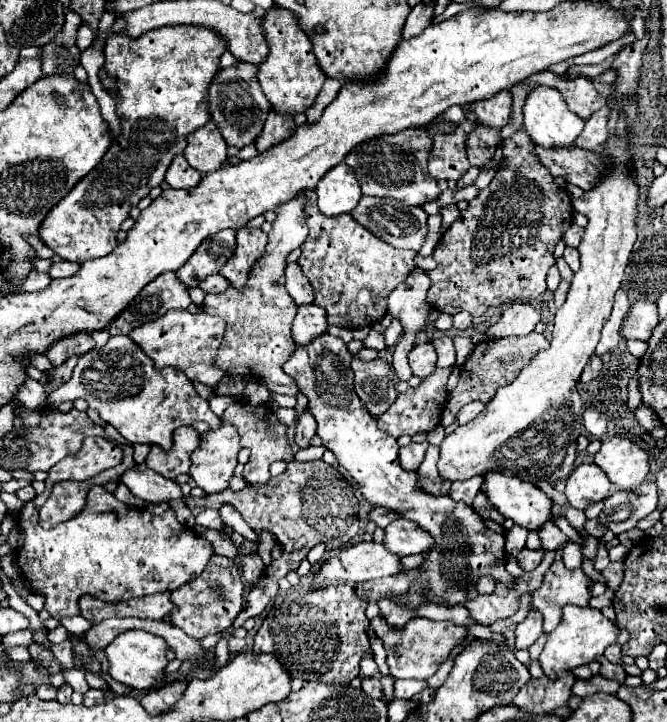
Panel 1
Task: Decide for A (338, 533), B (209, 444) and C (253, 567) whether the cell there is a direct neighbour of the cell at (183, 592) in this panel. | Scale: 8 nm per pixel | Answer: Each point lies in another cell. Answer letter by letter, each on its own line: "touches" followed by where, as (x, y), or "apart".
A: touches (244, 604)
B: apart
C: touches (241, 577)

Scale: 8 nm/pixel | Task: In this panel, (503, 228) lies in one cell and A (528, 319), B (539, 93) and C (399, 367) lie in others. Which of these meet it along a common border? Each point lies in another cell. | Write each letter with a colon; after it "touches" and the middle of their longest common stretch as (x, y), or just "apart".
A: touches (515, 302)
B: touches (528, 135)
C: touches (428, 289)

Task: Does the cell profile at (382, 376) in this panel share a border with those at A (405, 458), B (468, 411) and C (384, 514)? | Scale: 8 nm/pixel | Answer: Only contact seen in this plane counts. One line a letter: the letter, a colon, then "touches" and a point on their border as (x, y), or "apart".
A: apart
B: apart
C: apart

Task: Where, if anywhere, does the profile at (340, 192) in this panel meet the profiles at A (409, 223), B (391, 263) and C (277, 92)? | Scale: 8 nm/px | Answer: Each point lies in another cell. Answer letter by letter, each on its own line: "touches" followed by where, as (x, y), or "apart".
A: touches (356, 205)
B: touches (326, 214)
C: apart

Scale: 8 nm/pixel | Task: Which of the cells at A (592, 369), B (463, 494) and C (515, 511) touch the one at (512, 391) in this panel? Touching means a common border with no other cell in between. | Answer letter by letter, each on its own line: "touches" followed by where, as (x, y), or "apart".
A: touches (584, 367)
B: touches (467, 478)
C: touches (510, 475)

